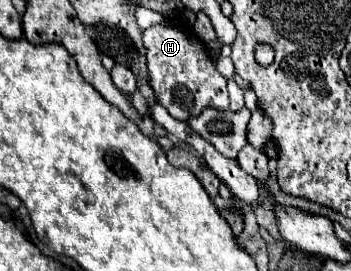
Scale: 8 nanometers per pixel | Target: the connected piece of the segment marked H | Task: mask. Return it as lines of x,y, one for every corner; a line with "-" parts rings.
152,26
144,30
144,46
148,50
146,60
156,102
162,104
176,120
188,120
204,108
228,110
226,78
216,70
204,42
198,40
186,26

